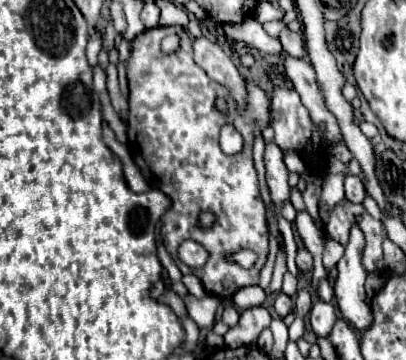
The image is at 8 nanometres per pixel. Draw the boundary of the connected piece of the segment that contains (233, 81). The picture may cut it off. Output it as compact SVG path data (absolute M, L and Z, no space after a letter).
M208 37L196 39L194 41L194 61L208 73L210 79L228 87L228 91L234 97L240 111L244 111L248 107L246 81L238 73L232 59L220 49L220 45L212 43Z

